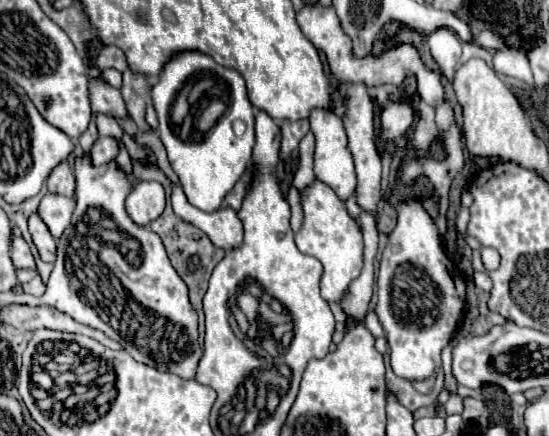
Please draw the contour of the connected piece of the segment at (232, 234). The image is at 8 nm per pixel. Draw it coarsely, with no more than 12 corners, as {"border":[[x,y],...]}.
{"border":[[173,186],[173,212],[215,246],[235,248],[243,226],[233,208],[201,212]]}

